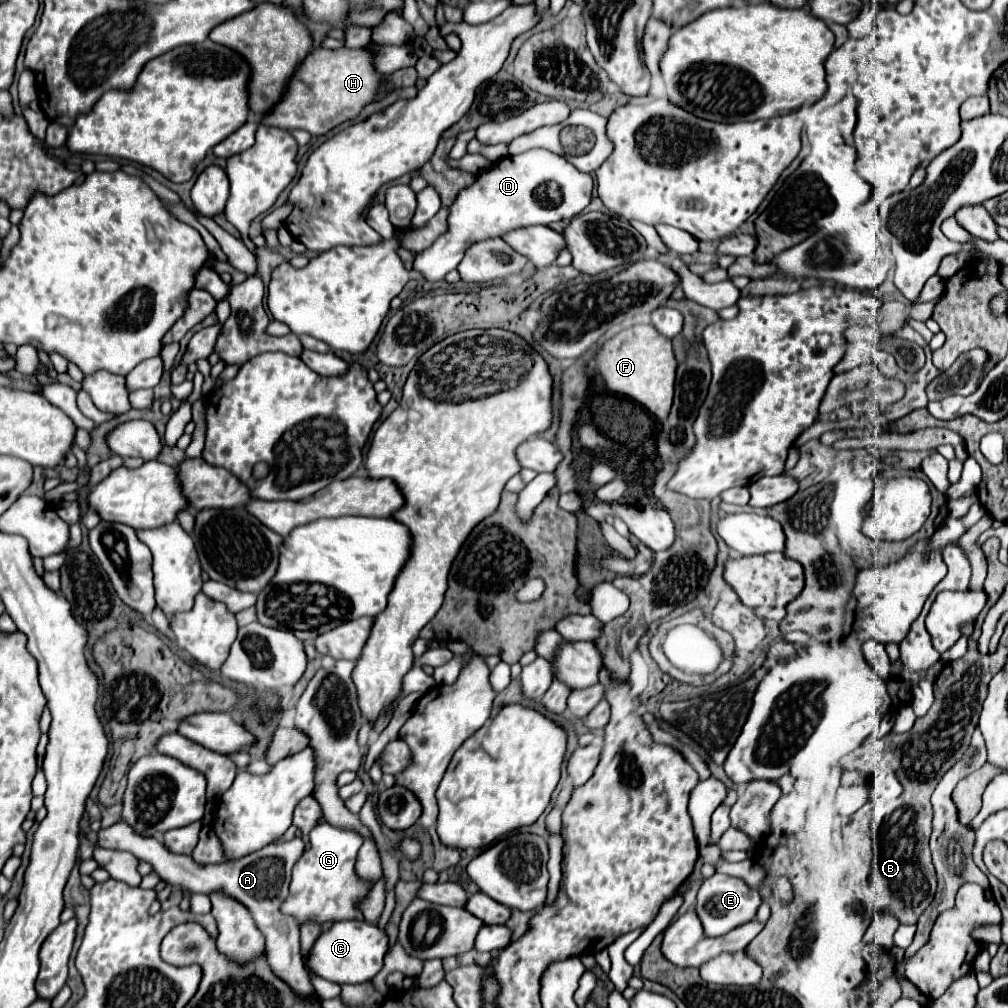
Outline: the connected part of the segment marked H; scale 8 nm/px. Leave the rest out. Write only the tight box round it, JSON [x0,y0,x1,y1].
[259,48,417,136]

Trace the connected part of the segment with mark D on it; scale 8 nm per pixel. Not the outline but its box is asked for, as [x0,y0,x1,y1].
[415,150,593,282]

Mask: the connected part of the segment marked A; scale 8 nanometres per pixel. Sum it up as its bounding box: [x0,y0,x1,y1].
[97,822,315,1000]

